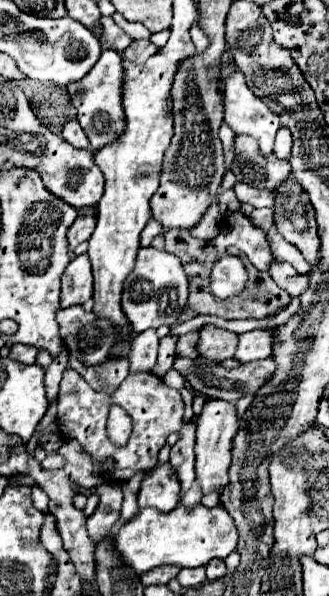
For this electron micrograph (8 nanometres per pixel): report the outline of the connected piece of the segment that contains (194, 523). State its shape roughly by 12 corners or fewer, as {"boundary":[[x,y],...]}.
{"boundary":[[222,506],[140,510],[112,534],[136,574],[236,550]]}

